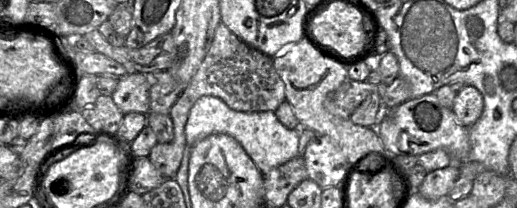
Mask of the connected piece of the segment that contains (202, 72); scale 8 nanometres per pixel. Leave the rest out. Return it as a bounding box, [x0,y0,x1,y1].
[148,22,286,178]

